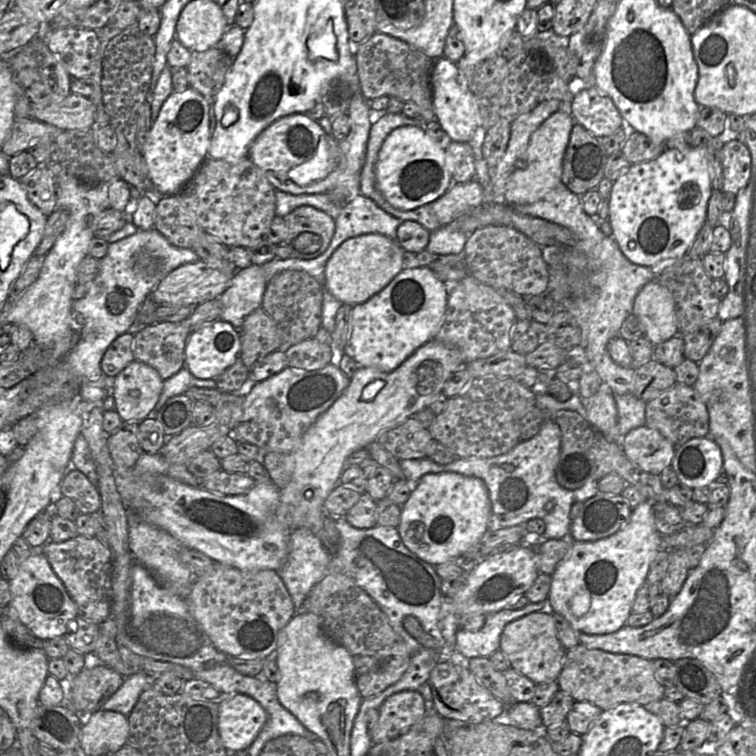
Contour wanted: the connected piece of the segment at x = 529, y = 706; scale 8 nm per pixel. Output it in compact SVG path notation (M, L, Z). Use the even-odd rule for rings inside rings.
M531 702L505 705L503 712L493 721L520 729L540 731L540 733L547 736L547 728L542 724L540 708Z

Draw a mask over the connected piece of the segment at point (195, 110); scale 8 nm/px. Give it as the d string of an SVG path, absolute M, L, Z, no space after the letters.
M191 87L182 92L173 91L152 123L142 149L157 193L160 196L179 194L207 158L210 144L209 104L205 98Z

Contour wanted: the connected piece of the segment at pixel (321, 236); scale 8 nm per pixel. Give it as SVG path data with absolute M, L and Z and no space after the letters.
M301 206L285 216L284 219L288 228L288 234L284 242L281 244L289 249L291 258L298 258L303 260L315 259L324 253L328 248L335 232L335 221L334 218L332 218L330 215L313 207Z

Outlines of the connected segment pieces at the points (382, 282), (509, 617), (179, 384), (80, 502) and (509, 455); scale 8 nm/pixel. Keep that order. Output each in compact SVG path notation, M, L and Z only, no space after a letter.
M366 234L344 241L325 267L329 292L342 304L355 306L383 290L404 269L404 250L396 240L379 234Z
M548 600L528 603L518 610L503 609L485 616L485 623L478 631L458 630L456 632L456 651L464 658L489 657L500 647L500 636L504 627L531 612L551 613Z
M183 367L176 374L163 381L159 399L147 418L154 419L158 410L169 398L184 394L192 387L215 389L216 381L215 379L198 379Z
M73 467L64 476L57 495L73 500L81 513L92 515L101 510L97 487L82 472Z
M547 420L534 437L519 442L503 455L490 458L457 458L452 463L445 465L437 464L428 458L402 459L399 460L399 463L404 479L412 485L428 473L456 472L481 479L490 500L488 530L496 531L539 518L545 523L543 536L546 539L562 539L570 532L572 505L575 502L585 502L599 491L596 480L588 481L575 490L568 490L559 485L555 470L560 447L560 428L555 422Z

